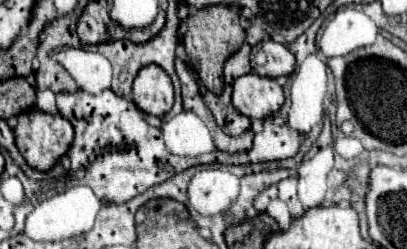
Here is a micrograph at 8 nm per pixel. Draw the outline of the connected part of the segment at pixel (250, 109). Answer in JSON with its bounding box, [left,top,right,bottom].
[232,72,284,120]

